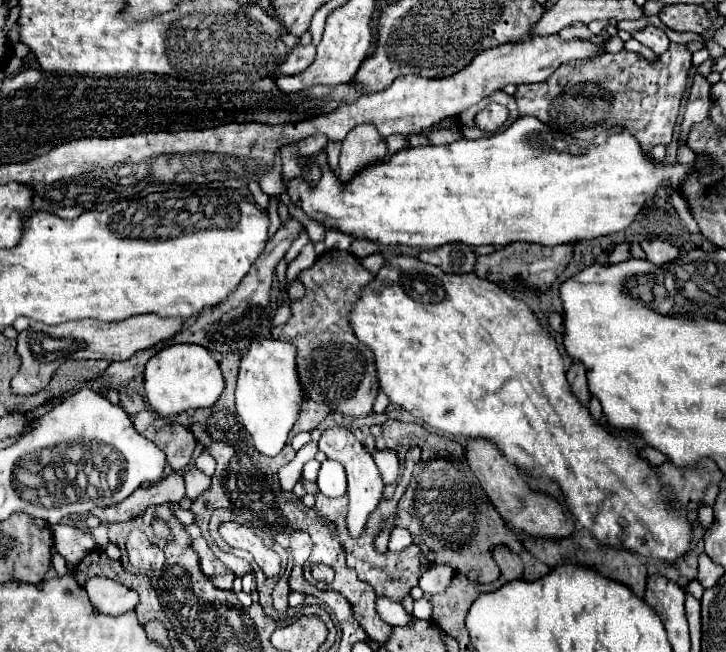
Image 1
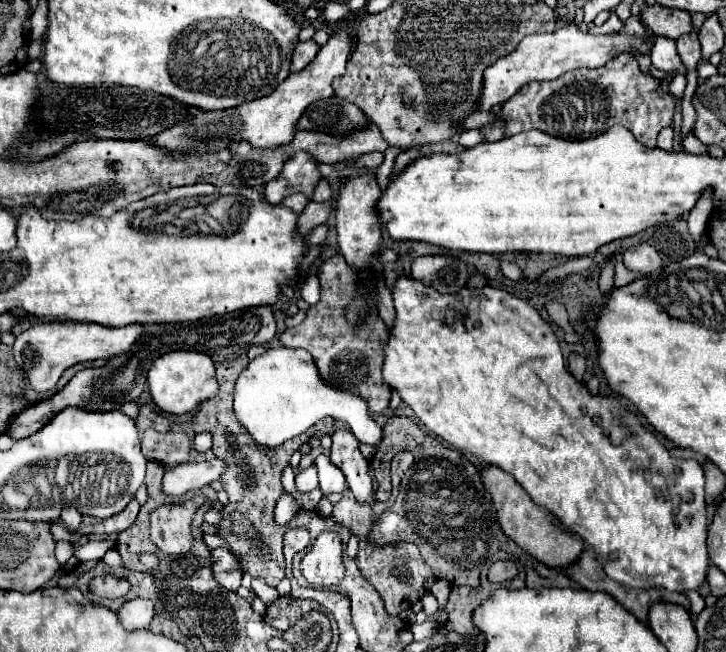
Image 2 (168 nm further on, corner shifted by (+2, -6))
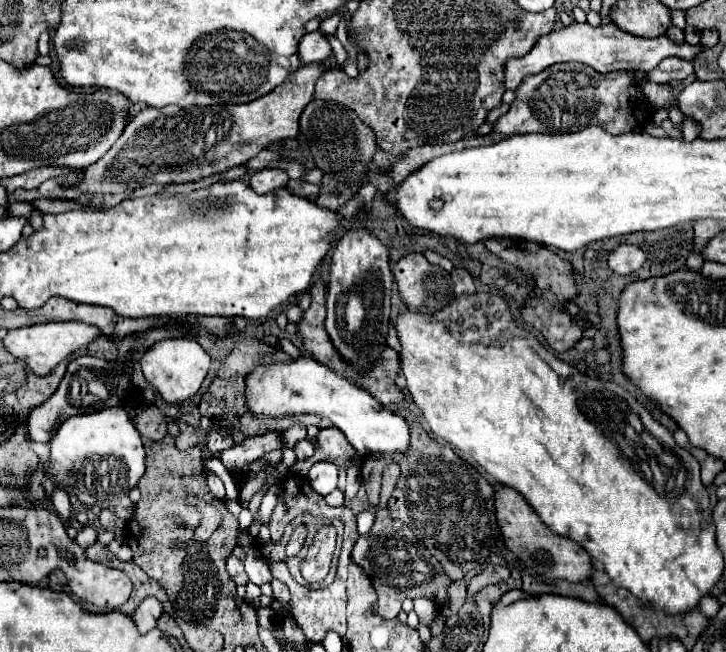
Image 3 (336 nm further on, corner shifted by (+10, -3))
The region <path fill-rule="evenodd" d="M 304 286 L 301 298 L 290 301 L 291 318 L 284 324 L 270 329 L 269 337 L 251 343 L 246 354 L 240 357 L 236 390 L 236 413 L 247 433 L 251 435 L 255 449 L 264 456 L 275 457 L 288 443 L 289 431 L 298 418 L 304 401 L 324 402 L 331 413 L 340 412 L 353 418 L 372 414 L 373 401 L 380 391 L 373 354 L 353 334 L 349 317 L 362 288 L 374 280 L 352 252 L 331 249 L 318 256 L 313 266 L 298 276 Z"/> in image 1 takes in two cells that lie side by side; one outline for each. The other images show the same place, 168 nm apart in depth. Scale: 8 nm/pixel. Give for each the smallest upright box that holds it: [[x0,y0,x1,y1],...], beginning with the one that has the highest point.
[[269,249,380,418],[234,338,306,457]]

